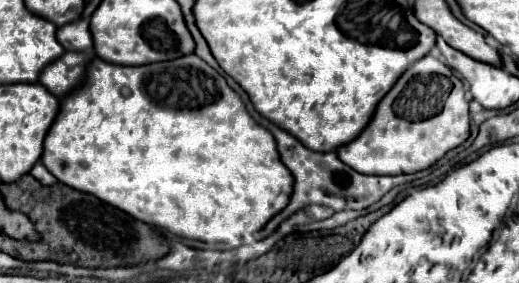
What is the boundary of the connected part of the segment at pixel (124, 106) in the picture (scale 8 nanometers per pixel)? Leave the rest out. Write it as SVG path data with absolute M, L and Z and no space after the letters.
M198 55L180 57L178 61L142 65L142 67L110 65L110 63L102 61L100 57L96 57L88 65L88 77L86 77L84 89L76 89L76 93L70 93L66 99L62 99L60 113L44 141L42 163L64 185L90 193L90 195L98 197L100 201L114 205L114 207L130 213L132 217L138 217L140 221L146 221L150 225L170 231L172 235L178 235L184 239L196 239L196 241L204 241L204 243L226 243L236 237L242 239L242 237L258 233L274 215L278 215L290 203L290 197L294 191L294 177L292 177L290 169L286 169L286 165L282 163L272 133L268 129L264 129L262 125L258 125L246 113L242 99L224 83L224 77L216 69L206 65L206 61L202 61Z

